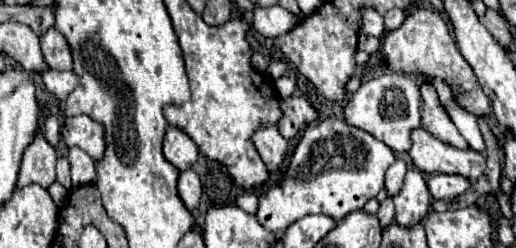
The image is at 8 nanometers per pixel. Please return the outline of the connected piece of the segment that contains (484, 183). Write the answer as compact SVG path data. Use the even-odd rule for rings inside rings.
M478 118L478 124L480 124L480 130L482 130L482 136L484 136L484 142L486 142L486 156L488 156L488 168L484 172L482 178L474 180L472 186L462 194L458 196L456 200L452 202L444 202L444 200L436 200L432 204L432 208L436 212L444 212L444 210L452 210L452 208L466 208L466 206L472 206L480 196L484 194L496 194L498 192L498 180L500 180L500 158L498 158L498 144L494 140L494 134L492 130L488 128L486 120L484 118Z

